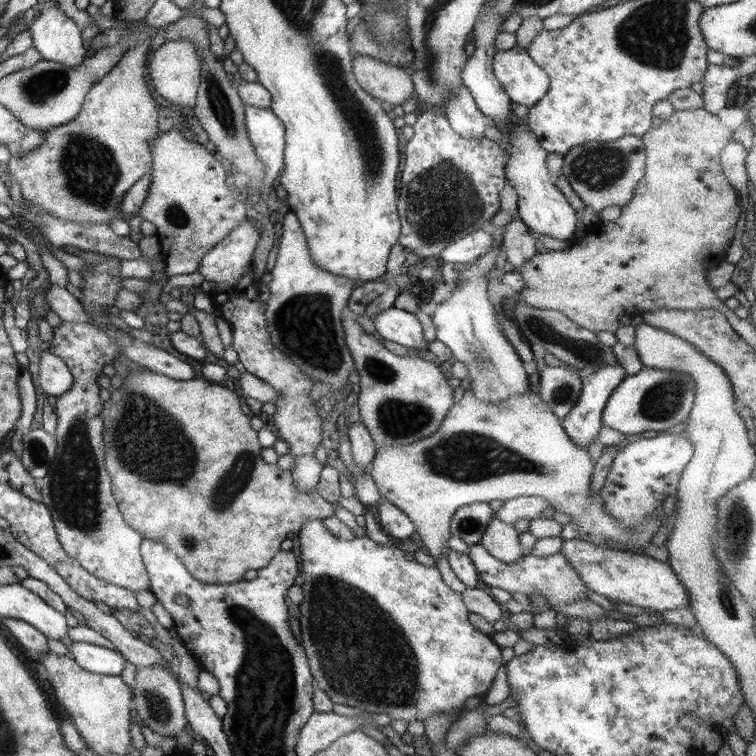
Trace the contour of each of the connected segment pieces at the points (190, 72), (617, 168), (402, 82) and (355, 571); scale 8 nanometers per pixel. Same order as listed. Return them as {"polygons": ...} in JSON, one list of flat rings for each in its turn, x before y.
{"polygons":[[[185,38,167,40,153,50,148,62,149,82,151,82,153,90,161,98,164,98,168,104,175,104,175,106,181,106,181,108,192,108,199,86,199,65,201,65,193,42,185,40]],[[625,135,611,142,588,142,577,145,562,156,562,175,573,189,573,192,579,196,585,207,595,211,596,216,599,216,599,211,611,205,619,208,623,207,629,199,633,197,633,189,639,182,639,179,645,174,645,154,644,144,638,136]],[[355,53,351,60,351,72,359,87,377,101,400,105,403,100,413,96,411,77,402,67,394,67,371,56]],[[321,518,305,520,296,534,300,548,300,574,304,579,300,586,303,592,303,600,298,604,301,633,301,640,298,644,301,644,305,652,315,688,325,692,332,703,345,704,345,706,363,710,363,712,371,715,387,714,393,720,405,720,405,722,411,722,411,720,423,721,435,712,443,712,443,714,457,720,457,716,466,709,468,701,472,698,473,700,482,699,488,688,491,687,493,677,497,674,499,667,504,664,500,658,500,649,493,644,489,636,471,626,466,617,468,611,463,604,463,600,461,600,460,594,447,588,447,585,440,579,439,570,435,566,423,566,423,564,414,560,407,561,403,557,404,550,402,548,379,545,368,537,365,537,364,541,356,540,354,542,337,538,327,530]]]}

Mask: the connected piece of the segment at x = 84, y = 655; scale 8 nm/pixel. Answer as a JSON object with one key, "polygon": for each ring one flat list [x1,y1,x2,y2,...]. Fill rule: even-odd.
{"polygon":[[67,642,67,649,70,657,83,670,107,675,119,675,124,672,125,660,119,652,91,642]]}

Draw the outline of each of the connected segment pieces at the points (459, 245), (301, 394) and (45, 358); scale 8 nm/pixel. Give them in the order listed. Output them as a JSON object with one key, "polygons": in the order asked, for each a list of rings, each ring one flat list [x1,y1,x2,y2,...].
{"polygons":[[[481,229,473,231,463,238,448,243,447,247,439,253,438,261,468,266,491,249,495,236,494,234,485,233]],[[243,218,209,252,201,256,196,271,203,275,203,280,215,282,209,298,214,308,219,309,219,316,231,327,230,347,236,352,240,368,269,384,269,387,280,395,273,403,273,423,279,435,278,439,287,443,289,454,293,455,293,466,289,468,289,473,296,492,306,494,314,491,323,467,314,457,315,448,321,444,320,418,309,398,312,380,302,374,269,340,265,302,259,301,257,282,251,268,253,250,259,240,259,233,254,225,253,219]],[[43,350,39,358,39,386,49,398,63,395,72,388,72,375,63,361]]]}

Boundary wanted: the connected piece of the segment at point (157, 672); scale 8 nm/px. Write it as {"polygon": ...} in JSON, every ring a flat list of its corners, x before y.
{"polygon":[[149,665,135,669,135,687,132,688,132,700,136,716,140,723,161,736,177,737,181,730,188,730,184,717,181,687,173,673,165,665]]}

